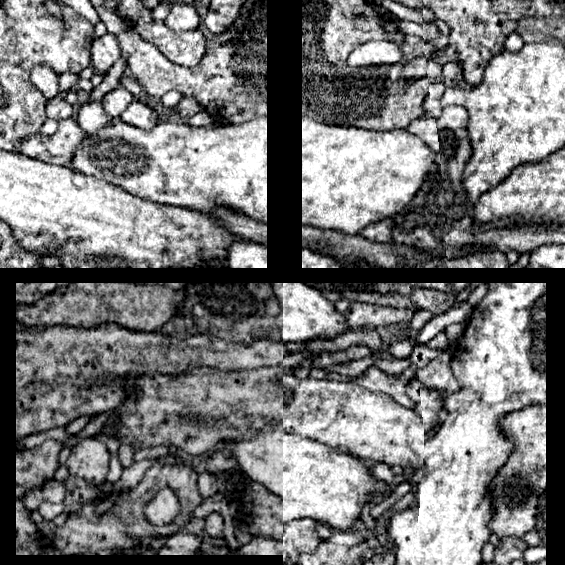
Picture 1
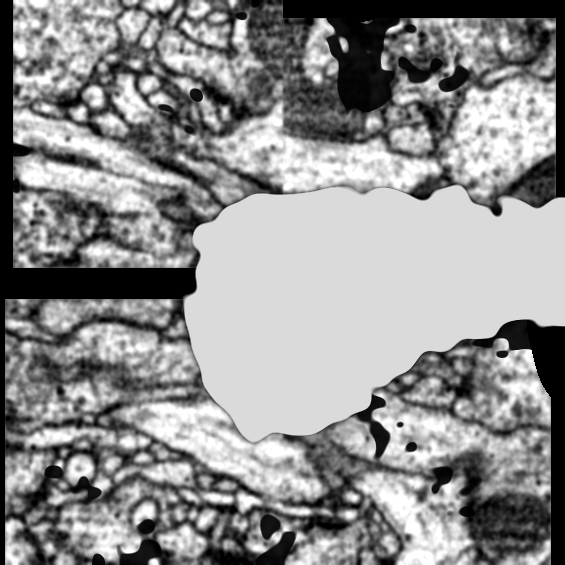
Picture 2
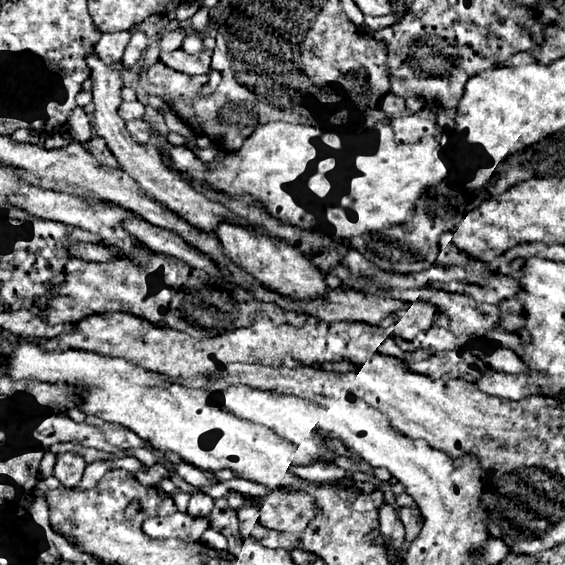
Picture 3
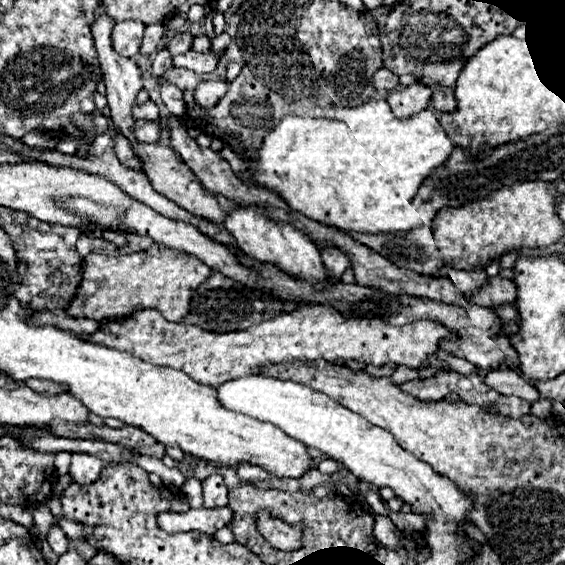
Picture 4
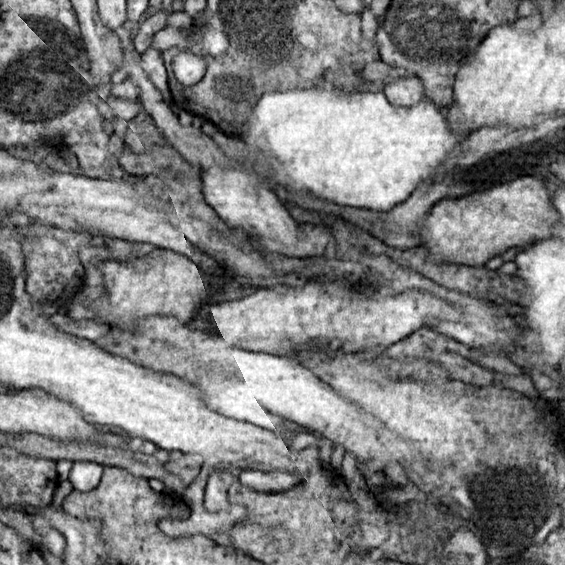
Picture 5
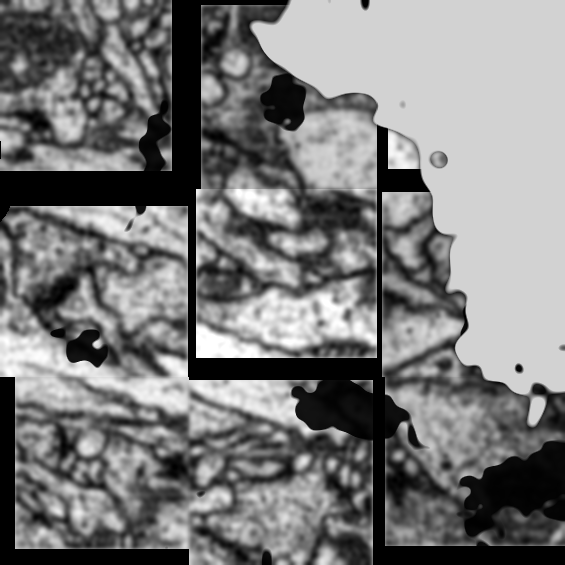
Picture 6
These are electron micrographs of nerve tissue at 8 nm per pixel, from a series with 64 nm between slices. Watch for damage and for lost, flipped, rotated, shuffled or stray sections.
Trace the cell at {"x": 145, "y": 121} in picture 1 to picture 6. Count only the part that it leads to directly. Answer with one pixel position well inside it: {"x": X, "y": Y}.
{"x": 111, "y": 111}

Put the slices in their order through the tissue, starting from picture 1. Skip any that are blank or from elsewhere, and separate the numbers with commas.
1, 2, 3, 4, 5, 6

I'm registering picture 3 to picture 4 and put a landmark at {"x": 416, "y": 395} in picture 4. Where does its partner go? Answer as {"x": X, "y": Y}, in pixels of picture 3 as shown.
{"x": 415, "y": 374}

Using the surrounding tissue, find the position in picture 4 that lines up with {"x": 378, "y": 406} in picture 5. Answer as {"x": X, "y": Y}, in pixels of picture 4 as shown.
{"x": 396, "y": 431}

